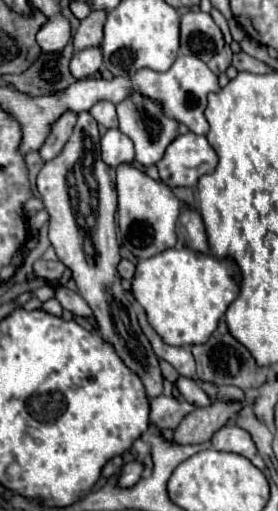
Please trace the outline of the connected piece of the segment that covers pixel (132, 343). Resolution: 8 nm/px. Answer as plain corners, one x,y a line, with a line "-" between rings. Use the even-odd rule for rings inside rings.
81,112
65,148
41,168
37,176
37,190
41,192
43,204
51,214
49,240
59,260
71,268
79,294
95,312
99,334
115,348
127,368
141,378
147,396
155,398
163,394
163,376
157,356
139,324
135,324
137,316
131,312
131,302
121,288
121,276
117,272
121,254
115,232
115,168
103,162
99,140
101,136
95,118
89,112

